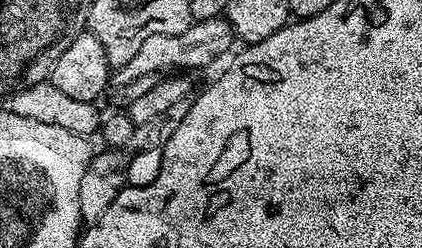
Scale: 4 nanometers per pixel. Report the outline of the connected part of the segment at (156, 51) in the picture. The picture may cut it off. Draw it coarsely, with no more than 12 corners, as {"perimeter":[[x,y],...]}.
{"perimeter":[[225,18],[152,34],[109,87],[132,78],[206,68],[235,43]]}

